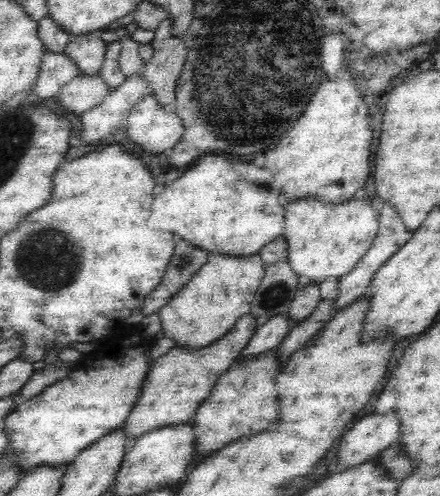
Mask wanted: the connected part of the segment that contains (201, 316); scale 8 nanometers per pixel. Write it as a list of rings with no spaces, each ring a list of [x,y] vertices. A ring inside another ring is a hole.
[[[259,253],[247,255],[245,258],[226,254],[209,254],[208,261],[195,272],[188,283],[183,284],[182,291],[178,291],[167,305],[159,309],[160,318],[162,318],[162,335],[174,339],[180,347],[190,350],[206,347],[226,335],[238,319],[242,318],[242,315],[250,314],[252,301],[266,273],[265,265]]]

